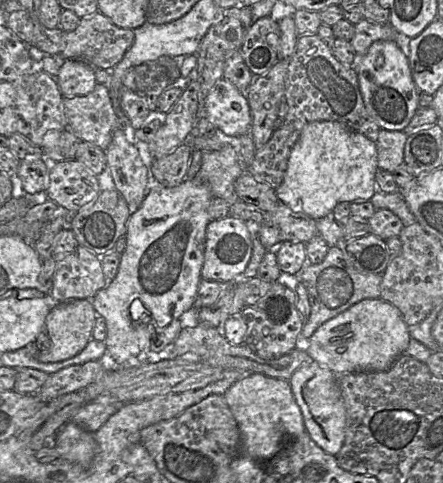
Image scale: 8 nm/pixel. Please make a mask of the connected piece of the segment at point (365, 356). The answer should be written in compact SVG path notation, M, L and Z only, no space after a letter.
M381 298L364 299L322 324L306 341L305 350L310 360L328 368L336 375L378 372L390 369L397 358L406 354L410 338L409 328L395 306Z

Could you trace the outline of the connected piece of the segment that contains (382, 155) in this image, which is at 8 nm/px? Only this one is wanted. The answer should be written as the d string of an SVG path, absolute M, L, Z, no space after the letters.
M381 128L376 141L377 162L380 170L393 173L404 163L404 148L407 137L403 131Z

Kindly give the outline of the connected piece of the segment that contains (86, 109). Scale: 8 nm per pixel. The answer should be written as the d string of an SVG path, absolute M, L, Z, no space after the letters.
M97 83L94 90L74 98L63 97L68 129L82 141L106 150L113 133L121 126L114 111L107 85Z

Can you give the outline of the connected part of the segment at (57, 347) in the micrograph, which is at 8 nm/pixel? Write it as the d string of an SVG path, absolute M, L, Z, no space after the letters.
M90 299L54 303L45 322L51 346L37 352L37 360L61 362L80 353L92 338L96 316Z

